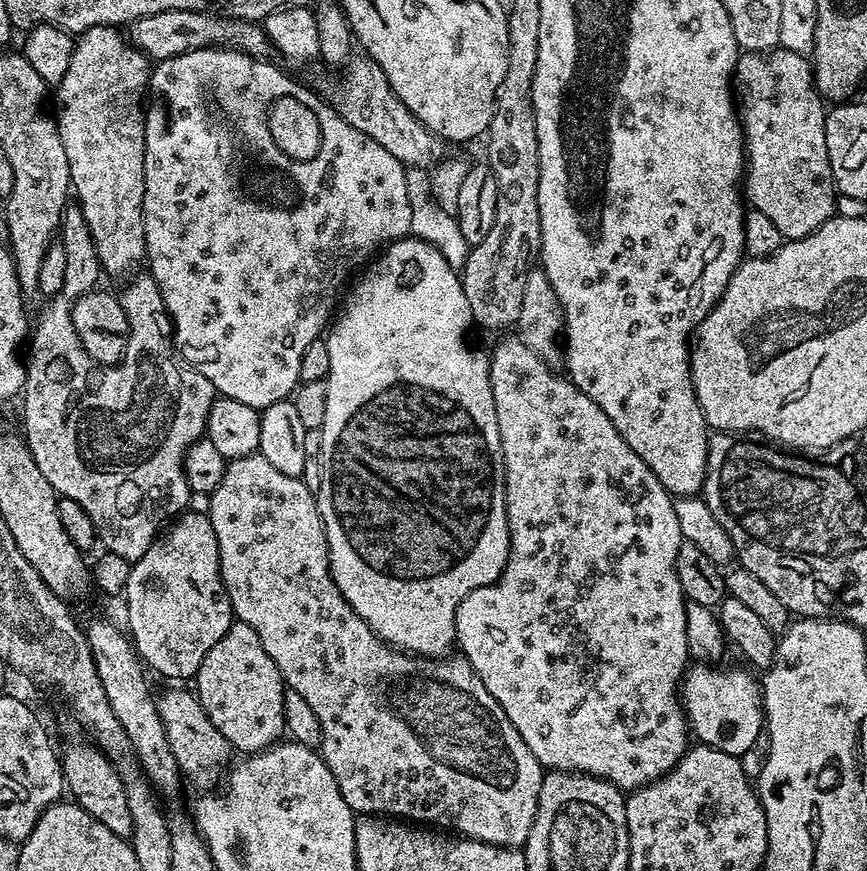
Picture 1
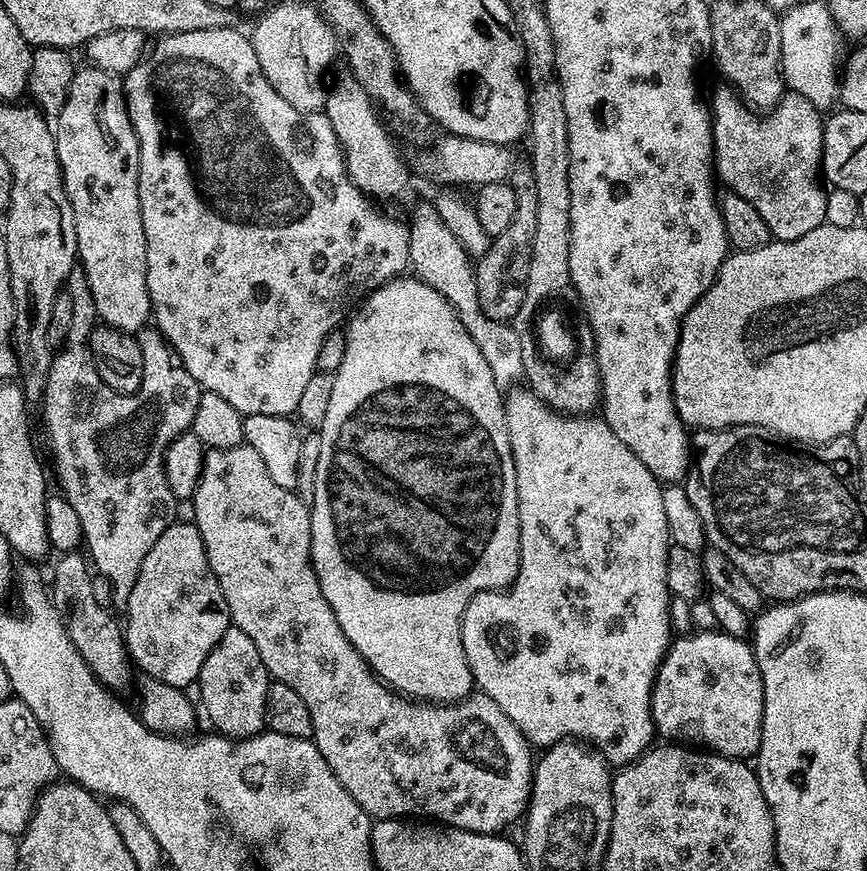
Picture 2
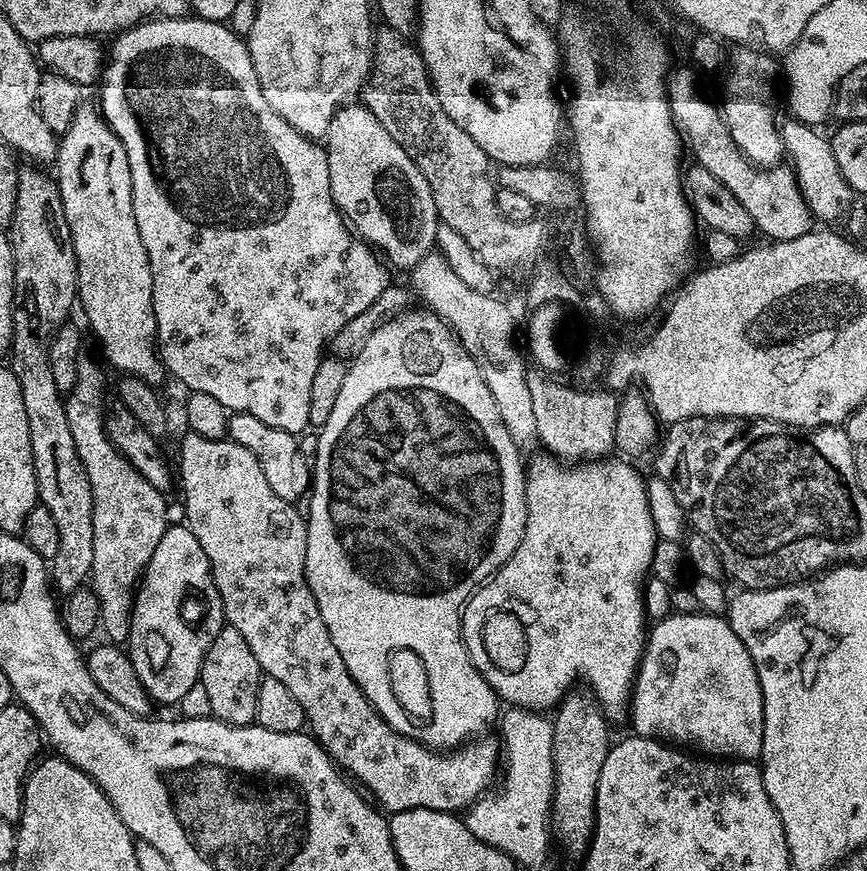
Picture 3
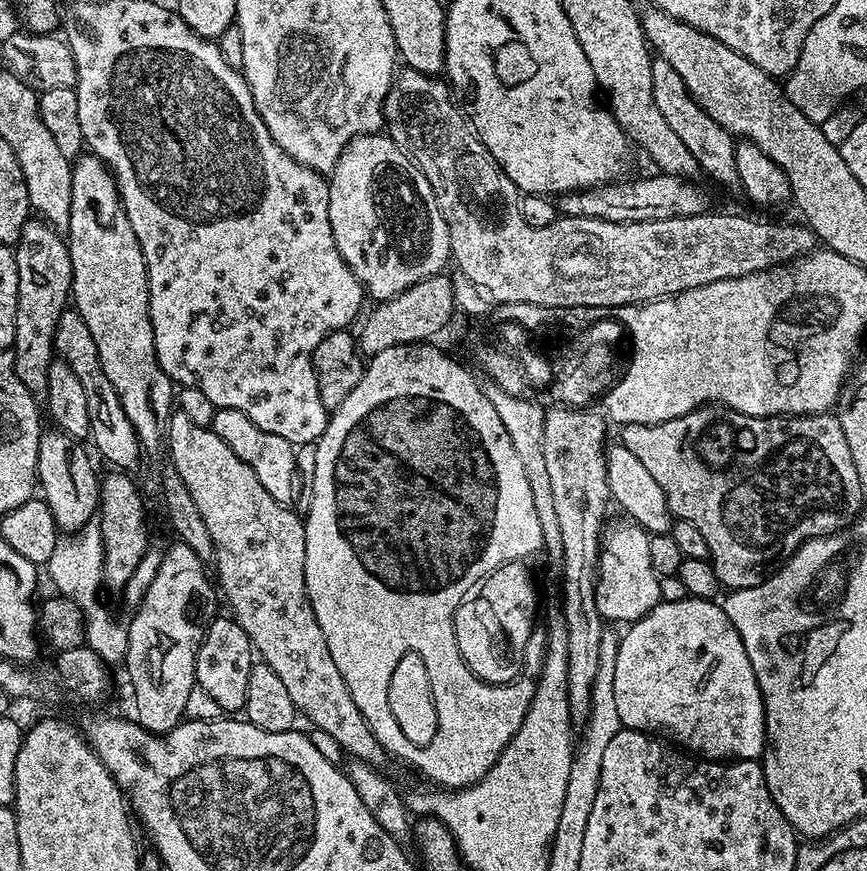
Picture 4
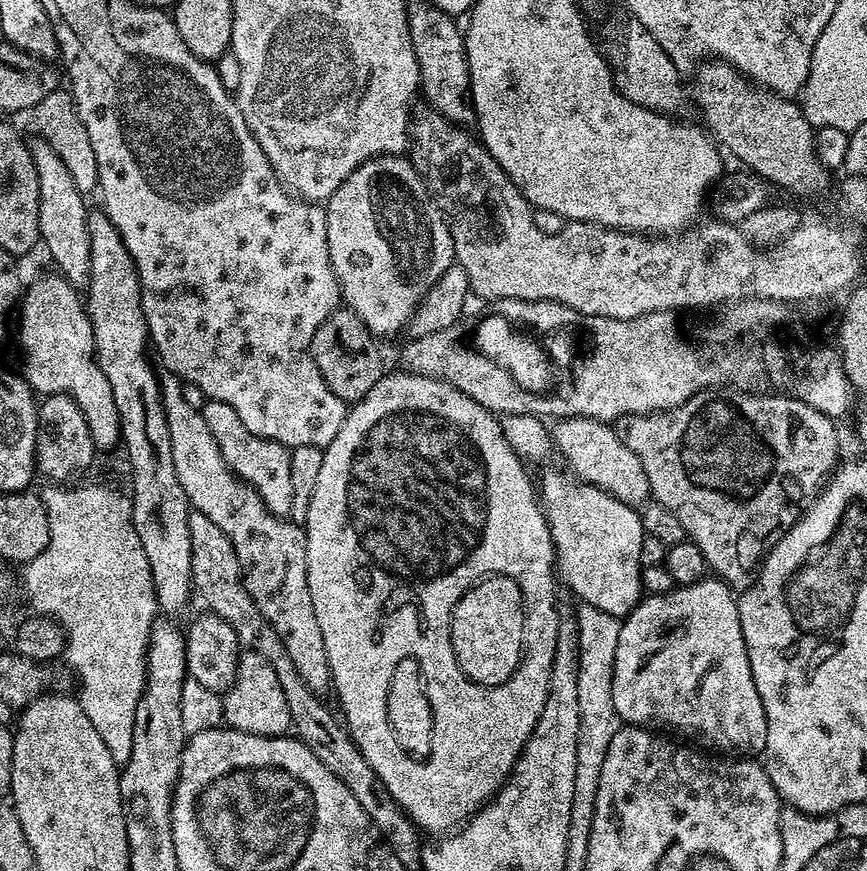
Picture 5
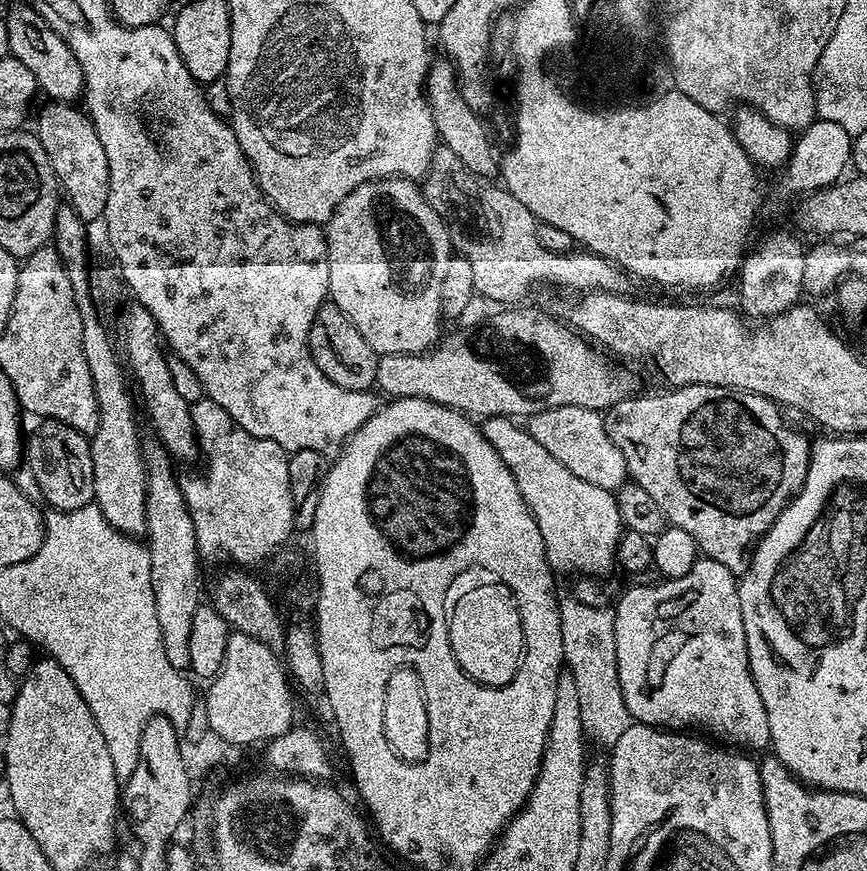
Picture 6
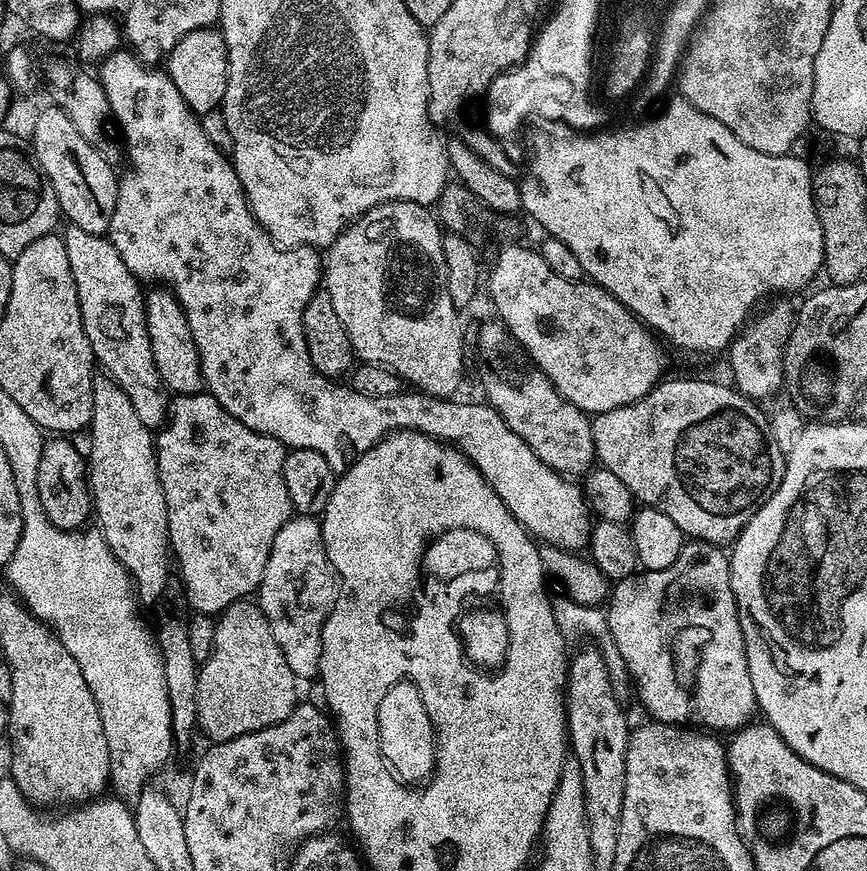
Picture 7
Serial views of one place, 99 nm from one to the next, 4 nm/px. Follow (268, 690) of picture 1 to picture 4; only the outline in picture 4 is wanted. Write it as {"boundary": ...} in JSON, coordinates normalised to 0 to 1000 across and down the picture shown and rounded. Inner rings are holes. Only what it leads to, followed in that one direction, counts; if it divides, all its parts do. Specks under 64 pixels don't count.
{"boundary":[[[254,705],[238,722],[226,757],[226,784],[251,806],[255,819],[272,820],[284,806],[284,786],[293,761],[293,745],[284,723],[266,706]]]}

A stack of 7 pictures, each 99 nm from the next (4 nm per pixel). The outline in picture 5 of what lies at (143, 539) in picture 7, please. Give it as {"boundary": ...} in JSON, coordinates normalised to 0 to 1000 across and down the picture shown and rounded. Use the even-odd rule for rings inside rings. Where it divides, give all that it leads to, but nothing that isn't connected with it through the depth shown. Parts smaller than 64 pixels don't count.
{"boundary":[[[51,160],[36,162],[39,191],[44,195],[44,264],[46,280],[55,288],[58,297],[65,302],[63,311],[73,317],[84,331],[100,332],[104,324],[104,264],[101,263],[103,235],[97,235],[98,222],[85,214],[81,195],[72,187],[72,181]]]}

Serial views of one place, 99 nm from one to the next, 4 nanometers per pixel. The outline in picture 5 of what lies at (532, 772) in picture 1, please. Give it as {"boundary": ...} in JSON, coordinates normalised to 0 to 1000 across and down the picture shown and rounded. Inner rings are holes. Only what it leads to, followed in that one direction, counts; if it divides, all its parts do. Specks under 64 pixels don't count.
{"boundary":[[[189,425],[183,434],[191,489],[196,489],[201,541],[205,544],[205,553],[210,553],[210,563],[215,563],[218,580],[240,591],[269,623],[281,673],[302,710],[321,726],[348,783],[360,794],[374,797],[379,793],[383,775],[371,737],[371,722],[367,719],[367,710],[362,710],[362,691],[358,691],[353,650],[355,614],[336,596],[317,592],[287,556],[272,550],[261,526],[256,526],[256,517],[251,517],[251,507],[247,507],[247,498],[242,498],[242,489],[238,489],[234,472],[215,462],[208,433]]]}

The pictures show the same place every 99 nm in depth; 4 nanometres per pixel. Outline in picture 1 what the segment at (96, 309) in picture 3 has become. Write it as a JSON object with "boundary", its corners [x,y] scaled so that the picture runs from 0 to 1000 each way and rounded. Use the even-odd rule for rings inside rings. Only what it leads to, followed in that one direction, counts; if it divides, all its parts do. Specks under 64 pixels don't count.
{"boundary":[[[119,28],[118,30],[108,30],[104,34],[91,38],[90,45],[87,47],[83,56],[83,65],[81,67],[81,80],[76,80],[76,90],[72,90],[72,94],[63,98],[62,101],[62,132],[65,135],[65,148],[67,149],[67,158],[72,158],[72,169],[76,171],[76,186],[81,191],[81,204],[83,206],[82,219],[85,222],[87,228],[90,231],[95,246],[99,250],[99,259],[104,259],[104,269],[111,279],[113,287],[113,296],[115,297],[115,307],[121,313],[125,312],[129,317],[143,317],[156,313],[157,307],[163,305],[167,297],[166,288],[166,135],[167,130],[164,127],[164,121],[168,115],[168,107],[173,101],[173,70],[160,55],[149,53],[138,42],[140,33],[134,30]]]}

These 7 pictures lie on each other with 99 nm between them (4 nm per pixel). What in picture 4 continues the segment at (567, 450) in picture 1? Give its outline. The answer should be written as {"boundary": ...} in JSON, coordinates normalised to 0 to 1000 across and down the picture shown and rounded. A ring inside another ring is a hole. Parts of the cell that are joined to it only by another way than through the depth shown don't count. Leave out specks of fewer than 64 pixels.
{"boundary":[[[603,646],[580,648],[565,660],[528,696],[522,707],[524,728],[533,755],[542,769],[559,785],[588,785],[601,775],[604,750],[611,743],[614,711],[618,707],[618,675],[614,672],[614,661],[604,653]]]}

